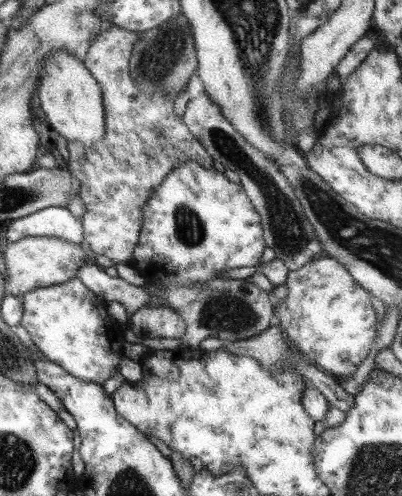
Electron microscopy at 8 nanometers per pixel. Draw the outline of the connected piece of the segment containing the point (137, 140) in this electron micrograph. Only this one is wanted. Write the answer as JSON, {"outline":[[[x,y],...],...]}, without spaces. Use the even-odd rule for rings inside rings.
{"outline":[[[111,25],[108,30],[99,33],[91,42],[82,61],[89,73],[97,80],[102,91],[102,100],[105,114],[105,135],[103,140],[87,147],[79,140],[68,142],[70,154],[66,167],[74,178],[81,181],[79,196],[85,204],[85,214],[82,218],[84,240],[91,260],[103,264],[117,265],[129,263],[134,258],[134,248],[139,242],[139,232],[143,228],[143,207],[145,202],[153,196],[153,190],[165,181],[166,175],[173,171],[175,166],[195,160],[197,163],[212,168],[213,157],[199,142],[199,139],[189,131],[183,117],[174,110],[174,96],[164,92],[149,92],[144,94],[129,71],[130,57],[136,41],[141,33],[131,32],[125,28]]]}

